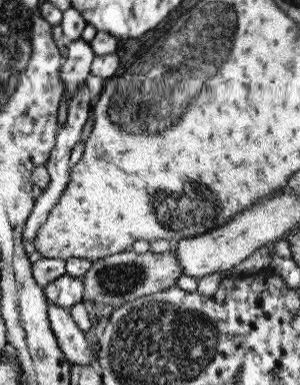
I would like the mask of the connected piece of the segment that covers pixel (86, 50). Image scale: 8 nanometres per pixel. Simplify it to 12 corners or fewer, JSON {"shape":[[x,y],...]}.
{"shape":[[86,41],[67,44],[59,74],[69,101],[90,74],[93,50]]}

